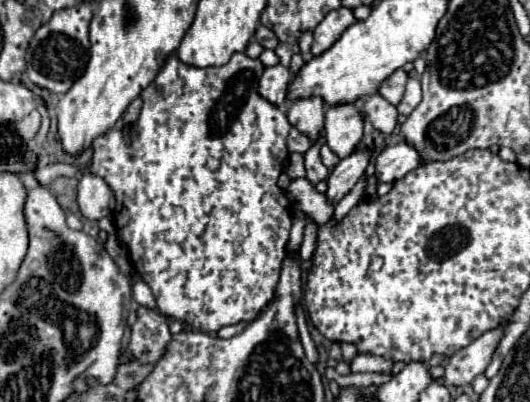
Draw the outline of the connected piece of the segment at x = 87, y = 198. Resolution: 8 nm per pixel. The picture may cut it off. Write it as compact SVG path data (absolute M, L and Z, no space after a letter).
M85 173L79 179L77 201L79 201L81 213L91 221L99 221L101 217L111 215L115 207L115 197L111 187L95 173Z

